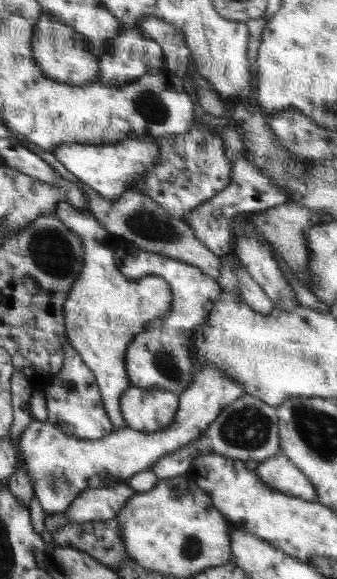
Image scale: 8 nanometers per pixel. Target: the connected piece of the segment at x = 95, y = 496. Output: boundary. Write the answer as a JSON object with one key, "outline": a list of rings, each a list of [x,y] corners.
{"outline":[[[120,481],[117,485],[99,489],[86,489],[75,497],[63,512],[45,513],[45,529],[53,534],[63,523],[106,521],[117,516],[123,504],[136,496],[136,491]]]}

